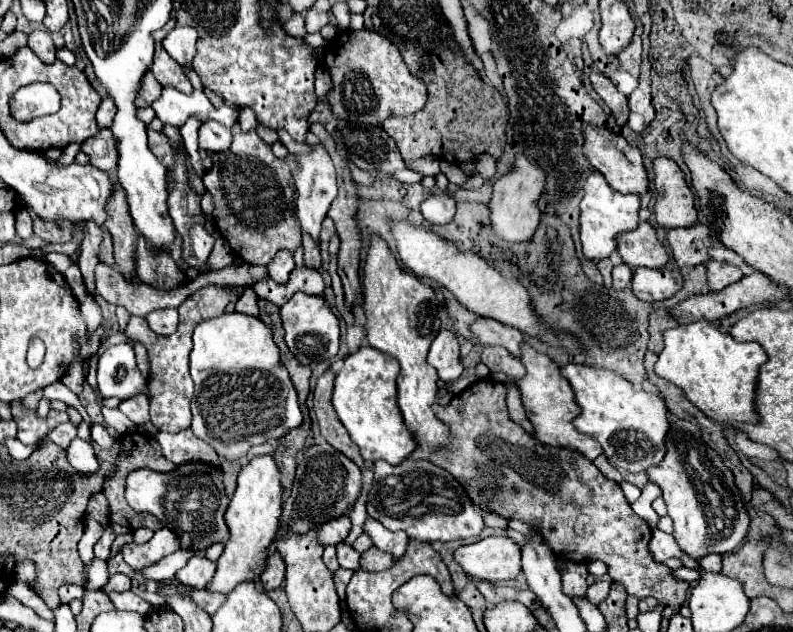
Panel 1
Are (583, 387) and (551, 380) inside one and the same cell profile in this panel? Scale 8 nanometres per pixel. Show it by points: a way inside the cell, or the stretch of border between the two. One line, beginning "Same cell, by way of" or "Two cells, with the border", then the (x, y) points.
Two cells, with the border (561, 368), (560, 373), (567, 379), (567, 382), (570, 382), (575, 393), (575, 402), (581, 407), (580, 416), (574, 419), (573, 422), (576, 426)

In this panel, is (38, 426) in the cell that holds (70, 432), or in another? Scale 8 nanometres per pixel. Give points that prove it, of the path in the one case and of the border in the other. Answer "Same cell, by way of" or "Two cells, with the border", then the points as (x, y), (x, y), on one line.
Two cells, with the border (41, 443), (41, 440), (52, 429), (54, 429), (56, 425), (69, 422)

